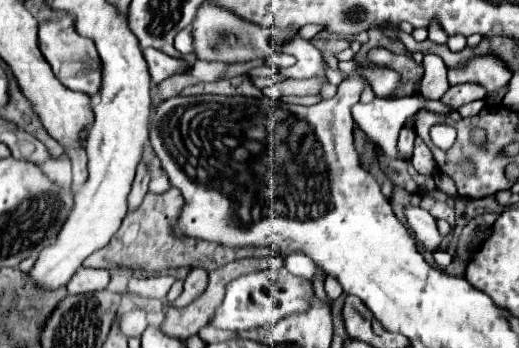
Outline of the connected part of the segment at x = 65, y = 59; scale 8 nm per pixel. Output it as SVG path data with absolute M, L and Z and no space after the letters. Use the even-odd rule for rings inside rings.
M62 16L58 20L48 20L44 24L40 24L38 28L38 42L40 42L40 50L44 54L44 58L48 60L48 64L52 66L56 78L68 86L70 90L78 90L78 92L86 92L88 96L98 94L100 90L100 56L96 52L96 46L90 38L80 36L74 26L72 20L68 16Z

